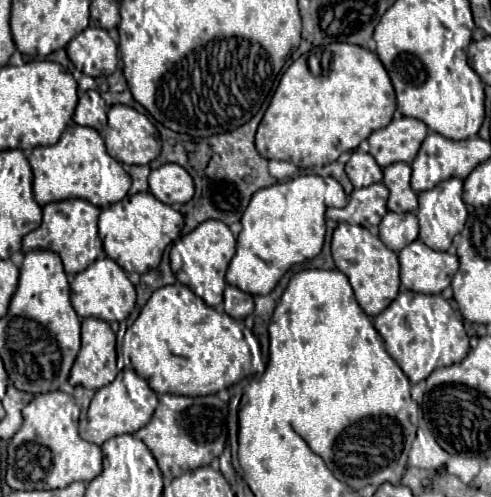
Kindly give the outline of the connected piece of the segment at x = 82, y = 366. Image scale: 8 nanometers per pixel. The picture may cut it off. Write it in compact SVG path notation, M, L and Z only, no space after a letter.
M102 319L82 321L82 349L70 371L70 385L100 389L116 377L116 335Z

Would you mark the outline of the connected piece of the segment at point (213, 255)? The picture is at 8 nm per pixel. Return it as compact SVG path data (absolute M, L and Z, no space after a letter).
M204 221L192 233L176 239L170 249L170 265L176 279L188 285L200 299L210 307L222 303L222 293L226 287L226 269L236 253L236 237L222 221Z

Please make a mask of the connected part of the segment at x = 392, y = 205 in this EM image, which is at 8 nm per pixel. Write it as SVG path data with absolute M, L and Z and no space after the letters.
M392 163L384 169L384 185L390 191L388 209L394 213L408 213L418 209L418 193L410 187L410 165Z

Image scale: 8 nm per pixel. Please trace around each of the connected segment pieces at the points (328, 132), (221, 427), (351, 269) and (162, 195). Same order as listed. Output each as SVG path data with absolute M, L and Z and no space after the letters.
M330 43L324 47L314 47L312 51L298 57L282 75L280 85L258 127L256 149L266 159L290 161L304 169L326 165L336 161L342 153L356 149L376 129L386 127L392 121L394 111L394 87L376 53L352 43Z
M160 395L160 405L148 425L136 431L152 451L165 481L180 477L180 473L210 465L214 457L224 451L228 437L228 403L220 401L216 395L206 397L180 397L180 395Z
M338 223L332 235L332 257L336 267L350 279L354 295L360 307L366 311L366 315L376 317L398 297L398 289L400 289L398 255L392 249L388 249L380 241L380 237L372 235L366 227Z
M166 163L154 169L148 177L148 183L150 193L166 205L188 203L194 195L194 181L190 173L176 163Z

